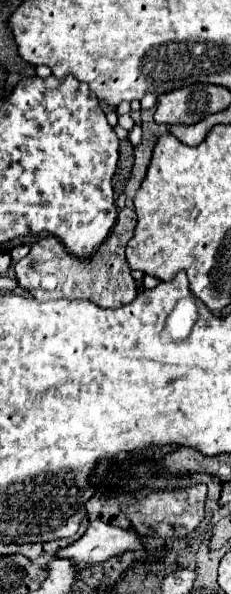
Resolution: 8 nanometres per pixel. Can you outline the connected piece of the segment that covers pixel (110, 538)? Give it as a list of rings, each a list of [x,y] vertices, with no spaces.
[[[92,521],[88,531],[72,545],[58,549],[56,557],[64,557],[78,567],[92,567],[106,559],[140,549],[142,541],[134,531],[108,525],[104,521]]]

